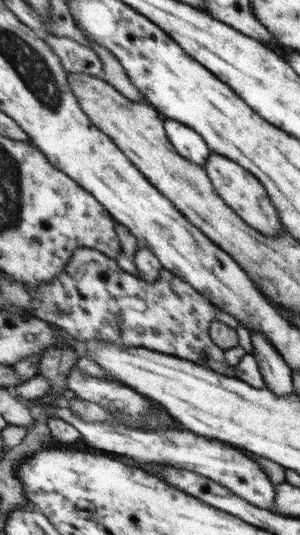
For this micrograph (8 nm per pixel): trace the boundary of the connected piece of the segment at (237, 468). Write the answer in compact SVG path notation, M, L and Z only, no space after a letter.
M52 408L50 416L56 416L74 426L80 434L82 444L87 445L88 449L92 448L92 450L98 450L107 455L124 454L138 462L170 465L204 475L204 477L225 486L228 490L234 491L238 497L246 499L246 502L272 511L272 506L274 506L273 484L250 456L242 454L241 450L234 446L215 439L206 439L188 430L170 428L144 431L130 429L120 422L88 422L80 419L76 414L72 414L70 408Z

